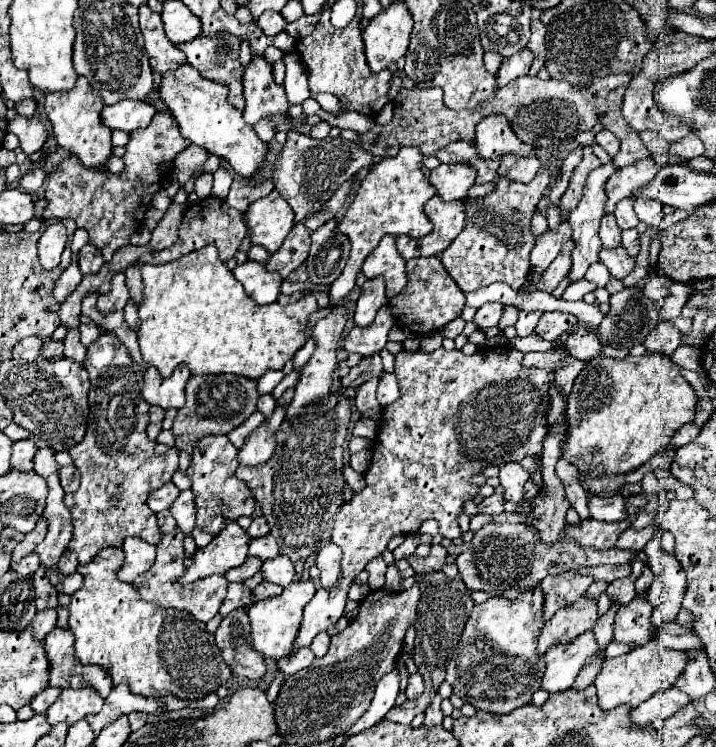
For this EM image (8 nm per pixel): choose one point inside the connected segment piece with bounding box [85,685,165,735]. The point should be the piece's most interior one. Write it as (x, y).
(121, 701)

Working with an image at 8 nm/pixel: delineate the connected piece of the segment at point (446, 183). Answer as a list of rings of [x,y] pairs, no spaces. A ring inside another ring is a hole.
[[[439,165],[431,171],[429,181],[443,201],[455,201],[467,197],[475,175],[475,169],[469,165]]]

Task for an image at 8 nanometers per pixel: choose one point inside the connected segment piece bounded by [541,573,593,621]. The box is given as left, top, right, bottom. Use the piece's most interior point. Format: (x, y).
(560, 591)

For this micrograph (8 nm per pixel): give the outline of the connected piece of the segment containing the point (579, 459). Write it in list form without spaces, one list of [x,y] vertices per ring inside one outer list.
[[[645,353],[641,357],[627,355],[625,359],[595,357],[585,363],[585,369],[577,375],[573,389],[567,399],[567,423],[569,423],[569,443],[565,447],[565,459],[573,463],[579,471],[601,469],[607,475],[627,473],[647,463],[651,455],[663,451],[671,435],[685,423],[695,419],[697,407],[695,389],[683,379],[681,367],[675,365],[663,353]]]

